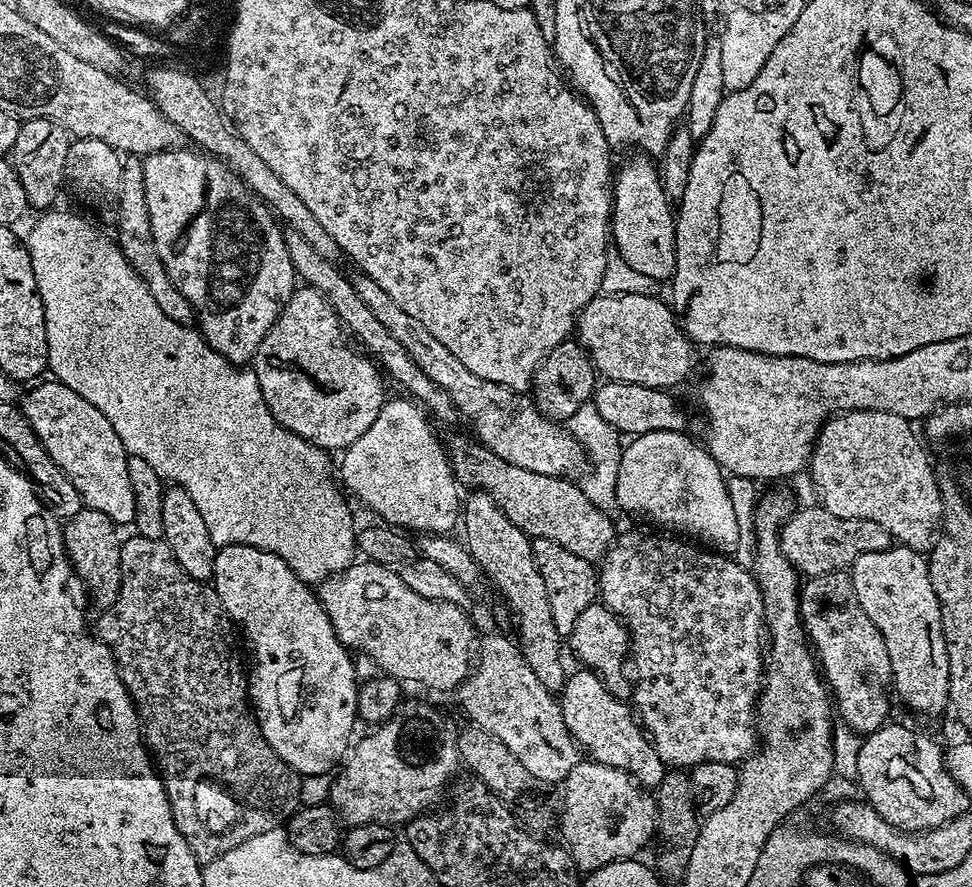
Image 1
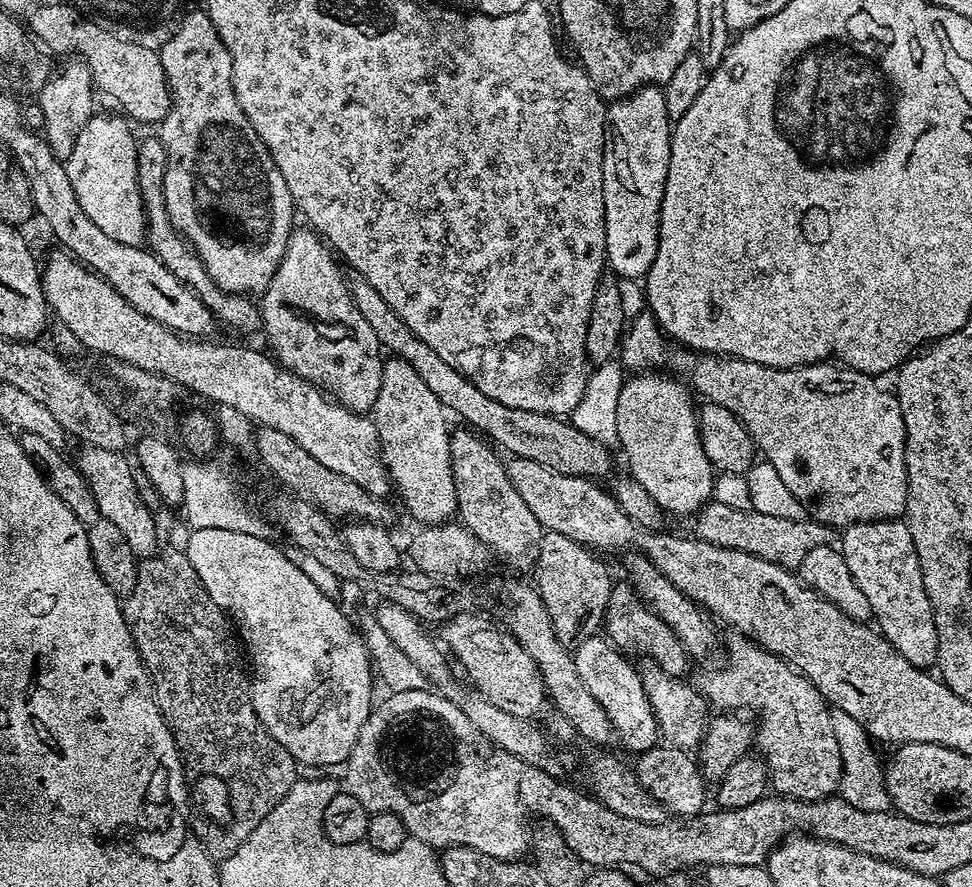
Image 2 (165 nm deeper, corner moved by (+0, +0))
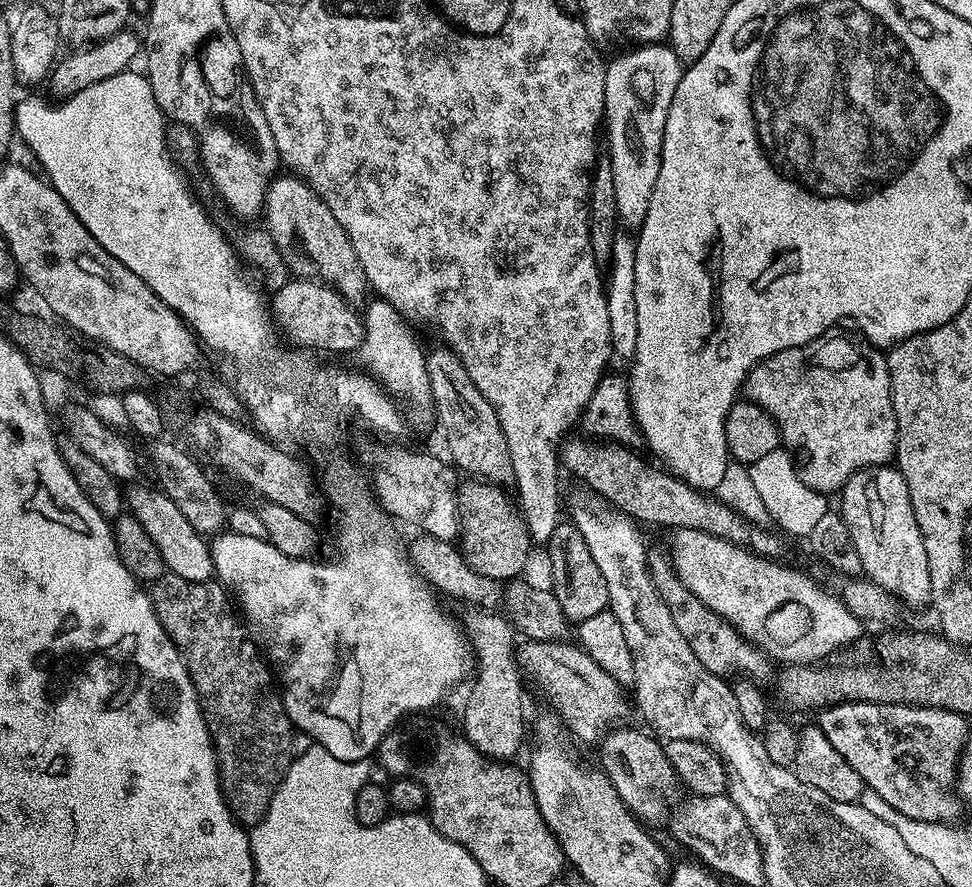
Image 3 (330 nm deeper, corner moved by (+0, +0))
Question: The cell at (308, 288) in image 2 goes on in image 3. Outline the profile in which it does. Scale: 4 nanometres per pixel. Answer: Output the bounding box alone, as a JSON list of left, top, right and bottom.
[262,174,369,305]

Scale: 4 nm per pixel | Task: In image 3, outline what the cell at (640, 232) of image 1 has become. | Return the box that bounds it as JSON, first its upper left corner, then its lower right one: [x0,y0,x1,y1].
[603,43,682,230]

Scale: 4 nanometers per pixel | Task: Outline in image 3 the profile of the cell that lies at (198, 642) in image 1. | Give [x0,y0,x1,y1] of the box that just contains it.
[150,574,294,826]

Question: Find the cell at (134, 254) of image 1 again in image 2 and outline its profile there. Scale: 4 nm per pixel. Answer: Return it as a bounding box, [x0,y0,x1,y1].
[136,134,262,333]

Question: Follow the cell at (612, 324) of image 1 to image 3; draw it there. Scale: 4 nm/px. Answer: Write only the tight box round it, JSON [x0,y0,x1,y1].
[742,335,896,494]

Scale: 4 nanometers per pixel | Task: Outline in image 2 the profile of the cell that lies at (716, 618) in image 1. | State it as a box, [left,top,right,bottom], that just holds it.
[699,634,841,800]

